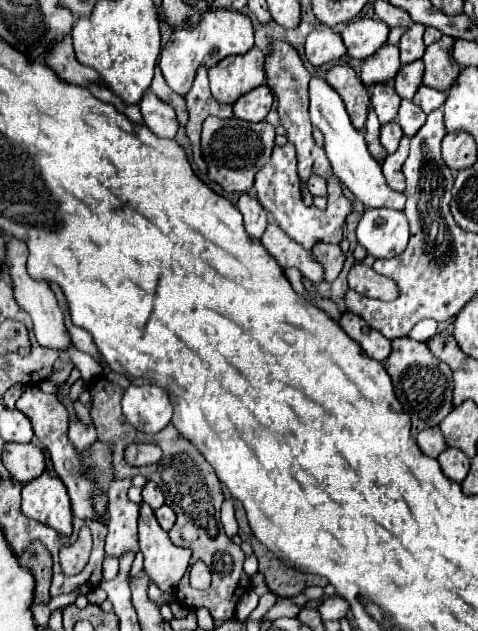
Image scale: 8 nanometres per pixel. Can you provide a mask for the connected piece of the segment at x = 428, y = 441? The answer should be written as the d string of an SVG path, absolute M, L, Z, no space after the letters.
M429 427L429 429L423 429L419 435L417 435L417 445L421 447L421 451L429 457L439 457L439 453L447 447L445 443L445 437L441 433L439 427Z

